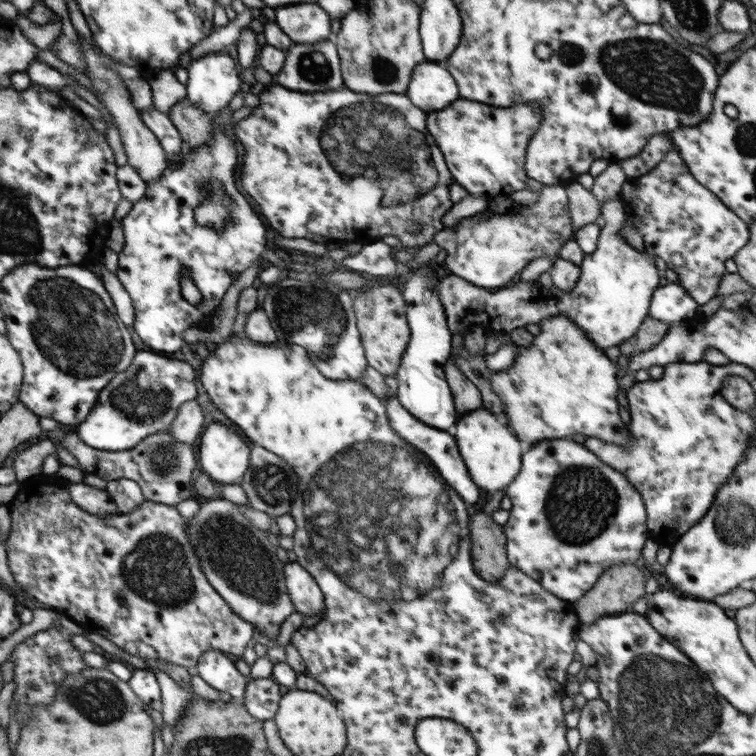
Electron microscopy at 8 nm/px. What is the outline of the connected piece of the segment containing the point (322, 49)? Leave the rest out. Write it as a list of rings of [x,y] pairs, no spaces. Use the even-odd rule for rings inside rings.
[[[324,39],[316,43],[295,43],[286,52],[284,66],[274,75],[274,82],[288,90],[324,92],[344,86],[340,57],[334,42]]]

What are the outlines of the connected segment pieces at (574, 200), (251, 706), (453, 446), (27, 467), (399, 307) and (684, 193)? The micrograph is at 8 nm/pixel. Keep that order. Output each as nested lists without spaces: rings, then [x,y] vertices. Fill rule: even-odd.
[[[576,180],[564,185],[568,198],[569,216],[571,217],[574,232],[578,228],[593,224],[601,216],[601,206],[592,194]]]
[[[272,677],[248,679],[242,701],[254,718],[261,721],[274,719],[280,702],[280,686]]]
[[[390,394],[390,397],[383,401],[386,404],[386,416],[388,416],[390,429],[398,434],[402,440],[406,440],[408,444],[412,444],[414,448],[420,450],[422,454],[426,454],[433,466],[436,466],[436,470],[438,470],[440,476],[458,492],[458,496],[460,496],[464,502],[473,505],[478,502],[482,491],[474,484],[474,480],[470,478],[470,472],[468,472],[466,464],[464,464],[453,432],[437,430],[427,426],[424,422],[414,417],[410,411],[407,411],[400,405],[398,397],[394,394]]]
[[[44,438],[18,454],[12,464],[18,482],[34,476],[43,476],[44,459],[48,455],[54,455],[56,448],[56,444]]]
[[[386,285],[367,288],[361,290],[353,300],[353,307],[368,365],[384,376],[396,376],[411,334],[406,316],[406,302],[401,291]]]
[[[670,148],[665,158],[650,170],[646,175],[632,178],[624,184],[620,192],[620,201],[625,211],[625,224],[628,228],[636,227],[645,244],[645,252],[663,258],[670,270],[678,274],[679,286],[690,295],[697,304],[706,304],[718,292],[722,277],[726,274],[726,260],[734,255],[742,246],[746,246],[750,238],[749,226],[746,225],[732,210],[729,210],[722,201],[710,190],[692,177],[687,165],[682,161],[676,150]],[[678,252],[684,258],[683,266],[672,263],[671,254]]]

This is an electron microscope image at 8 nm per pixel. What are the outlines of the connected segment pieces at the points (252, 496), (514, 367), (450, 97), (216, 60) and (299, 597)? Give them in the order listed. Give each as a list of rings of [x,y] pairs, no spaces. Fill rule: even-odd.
[[[250,442],[248,447],[250,447],[250,466],[240,485],[247,495],[250,506],[267,512],[270,517],[289,514],[290,508],[299,504],[301,500],[302,490],[298,487],[300,485],[298,484],[298,473],[286,460],[262,446]]]
[[[550,316],[540,322],[540,329],[540,334],[534,336],[529,347],[518,346],[516,360],[514,364],[510,364],[510,368],[493,371],[490,376],[492,389],[506,403],[505,418],[508,418],[508,425],[516,438],[533,445],[546,438],[571,438],[578,432],[608,443],[630,444],[630,430],[618,413],[618,364],[609,359],[598,346],[593,346],[590,338],[586,338],[586,334],[582,332],[582,328],[566,316]]]
[[[430,60],[414,67],[405,94],[414,105],[427,113],[430,110],[442,110],[459,98],[458,86],[452,74]]]
[[[225,51],[210,53],[188,64],[187,97],[192,105],[208,114],[227,111],[234,95],[240,92],[239,72]]]
[[[290,561],[285,564],[284,577],[286,577],[288,595],[296,611],[310,617],[324,610],[324,593],[320,585],[298,561]]]

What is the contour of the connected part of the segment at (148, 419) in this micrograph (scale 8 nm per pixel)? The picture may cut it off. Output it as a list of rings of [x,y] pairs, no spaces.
[[[137,352],[136,358],[128,366],[126,372],[120,372],[110,386],[105,386],[106,390],[101,390],[102,400],[98,402],[98,410],[90,414],[85,422],[78,425],[78,436],[84,444],[97,448],[98,450],[107,450],[116,452],[118,450],[130,450],[134,448],[140,440],[144,440],[150,434],[170,432],[173,420],[178,412],[178,408],[197,396],[196,372],[186,361],[178,359],[156,358],[154,352]]]

